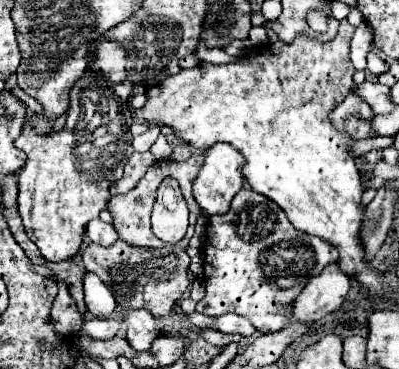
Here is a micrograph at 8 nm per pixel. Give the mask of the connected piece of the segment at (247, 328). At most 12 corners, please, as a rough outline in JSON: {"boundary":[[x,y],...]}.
{"boundary":[[225,313],[207,327],[191,331],[211,329],[219,333],[239,333],[251,337],[255,327],[241,315]]}

